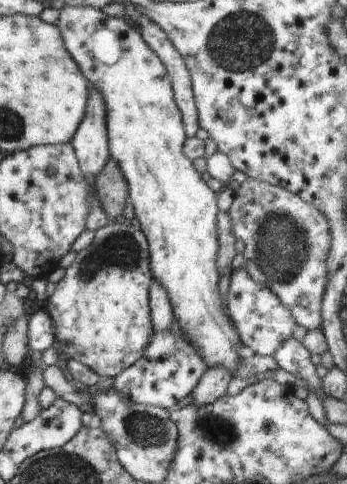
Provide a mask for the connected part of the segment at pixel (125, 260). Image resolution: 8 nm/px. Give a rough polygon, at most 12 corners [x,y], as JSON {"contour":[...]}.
{"contour":[[94,232],[47,299],[53,347],[100,377],[154,332],[149,245]]}

